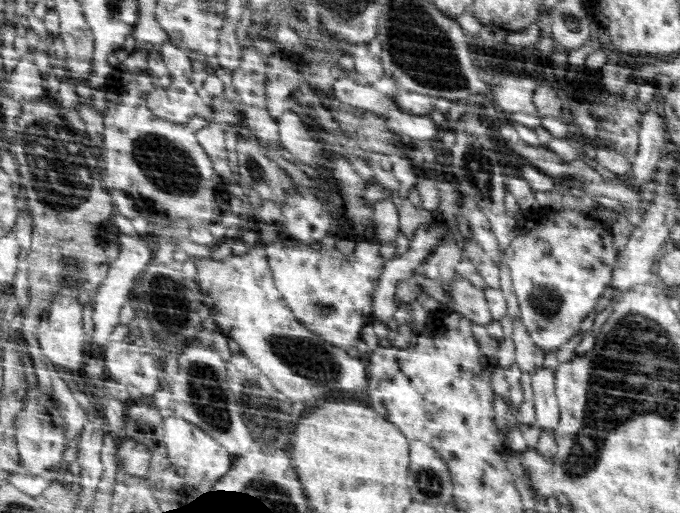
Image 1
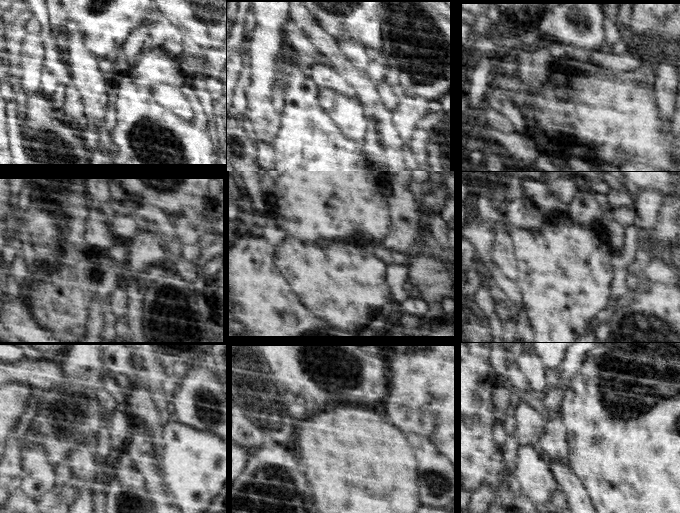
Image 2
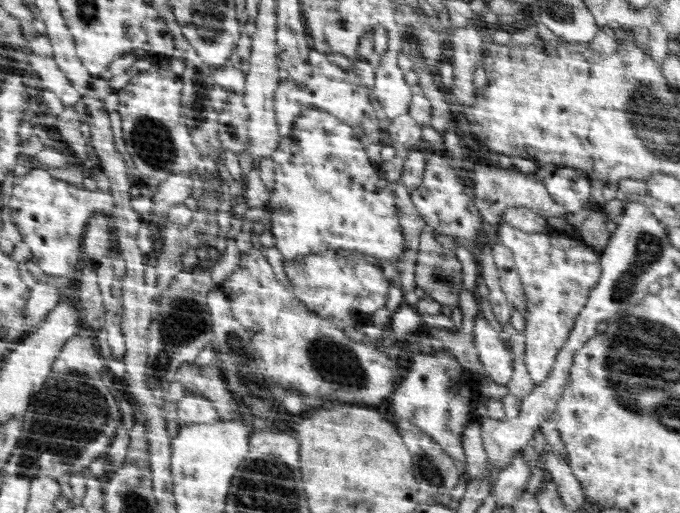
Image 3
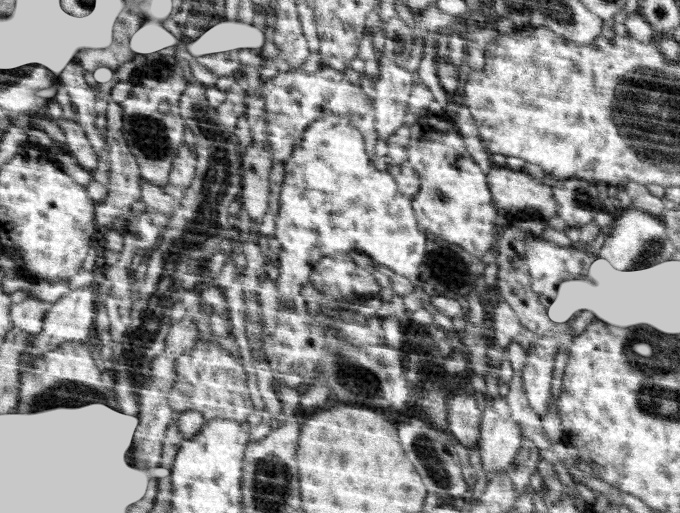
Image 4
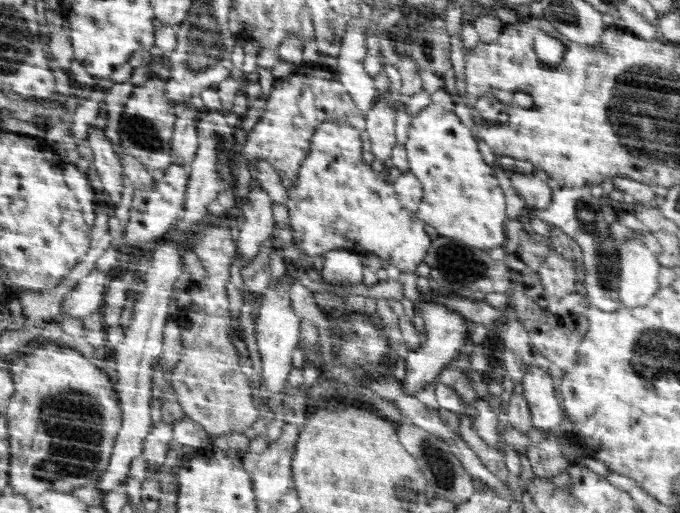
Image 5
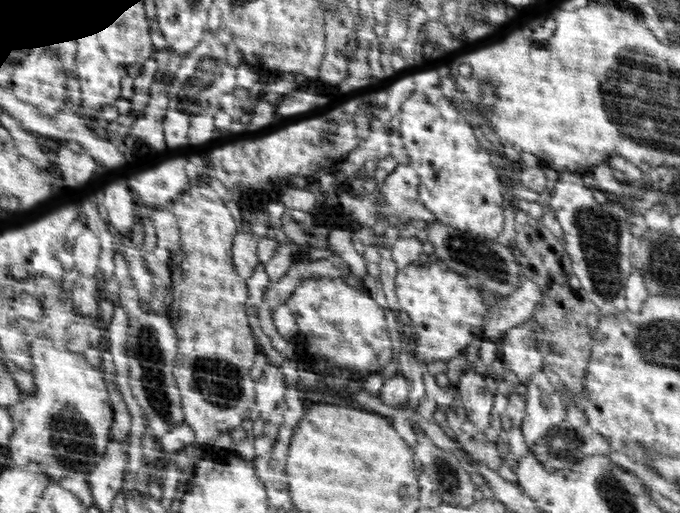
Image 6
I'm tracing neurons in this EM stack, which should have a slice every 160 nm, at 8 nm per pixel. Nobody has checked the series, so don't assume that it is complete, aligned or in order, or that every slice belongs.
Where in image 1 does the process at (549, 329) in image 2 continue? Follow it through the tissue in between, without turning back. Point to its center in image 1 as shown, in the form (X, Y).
(559, 266)

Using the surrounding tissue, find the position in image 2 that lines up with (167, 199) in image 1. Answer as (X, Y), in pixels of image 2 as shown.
(163, 207)

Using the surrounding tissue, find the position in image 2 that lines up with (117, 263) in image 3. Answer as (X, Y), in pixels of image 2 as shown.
(113, 271)

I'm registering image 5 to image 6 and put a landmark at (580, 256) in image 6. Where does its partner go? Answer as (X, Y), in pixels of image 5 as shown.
(583, 263)

